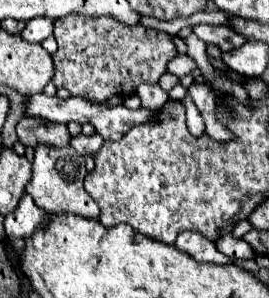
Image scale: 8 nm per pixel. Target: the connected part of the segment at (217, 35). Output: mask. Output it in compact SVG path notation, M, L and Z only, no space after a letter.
M195 25L195 27L193 27L193 33L195 33L201 41L205 41L205 43L209 43L209 45L217 45L223 53L225 53L225 51L231 51L231 49L237 49L237 47L241 47L241 45L245 43L245 37L239 35L239 33L235 33L235 31L229 29L229 27Z

